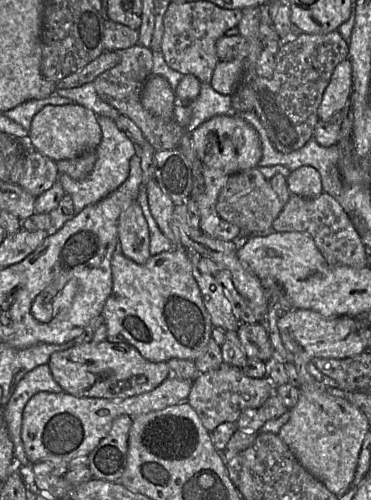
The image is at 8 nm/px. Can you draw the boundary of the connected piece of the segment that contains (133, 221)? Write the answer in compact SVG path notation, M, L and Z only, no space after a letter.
M133 202L119 218L118 246L121 252L137 264L149 259L149 229L142 209Z

